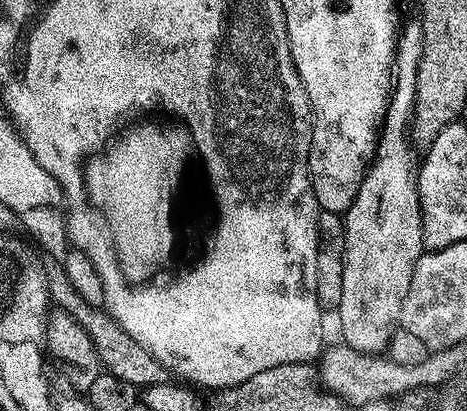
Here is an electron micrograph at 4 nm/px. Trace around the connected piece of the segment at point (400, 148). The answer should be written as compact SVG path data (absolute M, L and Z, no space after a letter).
M412 27L412 29L408 29L405 31L403 30L402 33L402 40L399 42L398 45L398 52L396 55L396 60L394 62L394 90L392 96L388 103L388 115L384 119L384 128L382 130L382 134L380 136L380 143L378 146L378 153L376 160L372 162L372 168L369 169L368 174L364 177L364 182L362 183L362 187L358 191L358 195L356 198L352 200L352 206L348 209L348 212L343 214L344 218L344 266L342 267L342 299L340 300L340 304L338 306L338 314L340 313L340 333L342 336L343 344L349 345L350 347L354 347L355 349L361 349L363 353L371 353L373 355L380 355L387 350L388 344L390 343L390 339L392 338L392 331L393 329L397 328L398 322L400 320L400 312L402 311L402 303L406 299L406 291L410 287L410 279L412 278L412 269L418 263L418 259L420 258L421 253L425 252L424 244L422 243L422 219L420 218L420 190L418 188L418 173L417 170L414 168L414 161L412 165L412 157L408 154L408 145L410 146L410 137L409 137L409 129L410 129L410 118L412 116L412 104L414 103L414 91L416 90L416 68L418 67L418 59L422 55L422 39L420 38L420 30L419 28Z

